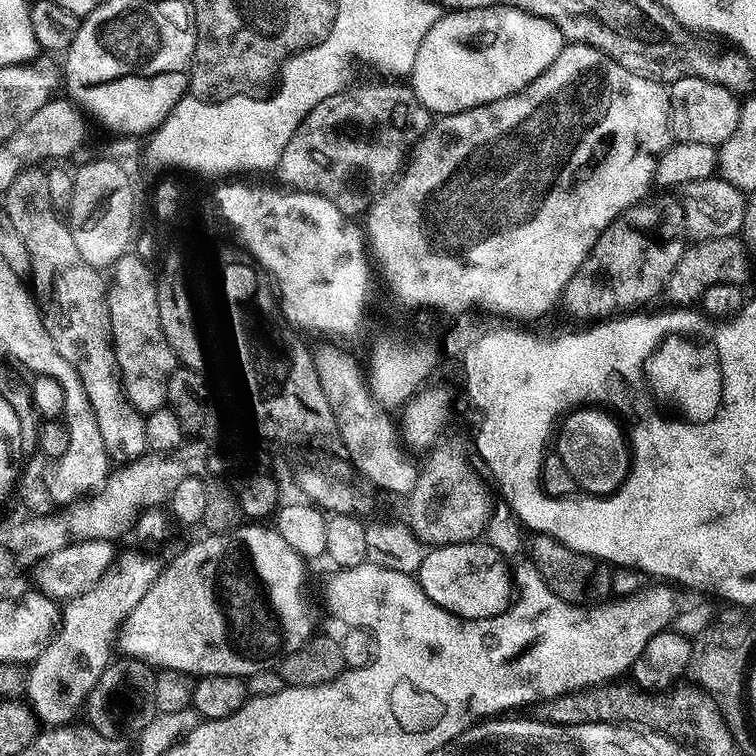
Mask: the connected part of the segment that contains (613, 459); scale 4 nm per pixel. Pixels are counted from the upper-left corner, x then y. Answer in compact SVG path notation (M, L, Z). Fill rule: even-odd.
M585 406L567 413L558 428L560 460L589 496L610 496L624 485L630 467L630 444L620 424L600 406Z

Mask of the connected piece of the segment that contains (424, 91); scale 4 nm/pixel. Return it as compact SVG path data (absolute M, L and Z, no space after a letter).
M497 2L489 8L452 10L443 15L428 32L418 58L414 58L410 86L430 112L437 117L449 116L476 106L498 102L498 98L506 98L510 94L518 94L547 71L554 58L558 58L558 54L564 49L565 43L558 26L554 26L546 18L514 8L508 2Z

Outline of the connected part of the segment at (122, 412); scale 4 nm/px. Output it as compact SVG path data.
M39 167L28 168L2 194L2 210L10 216L22 238L23 245L29 255L27 271L32 272L32 286L30 293L34 305L40 312L42 325L50 336L53 348L58 354L66 358L74 370L78 372L82 388L90 402L90 407L97 419L99 433L102 434L106 454L117 465L131 464L149 451L146 438L144 416L137 412L132 404L124 397L120 386L116 359L112 354L112 342L108 330L108 297L106 295L106 280L103 280L101 269L90 266L78 249L74 247L74 238L70 238L70 230L63 219L56 217L54 197L48 193L48 176L40 173Z

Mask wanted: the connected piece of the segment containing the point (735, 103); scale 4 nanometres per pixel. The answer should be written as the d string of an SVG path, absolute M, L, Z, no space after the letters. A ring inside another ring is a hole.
M697 76L675 80L668 88L672 135L679 142L702 142L719 146L734 134L740 122L742 100L736 92L719 84L706 82Z

